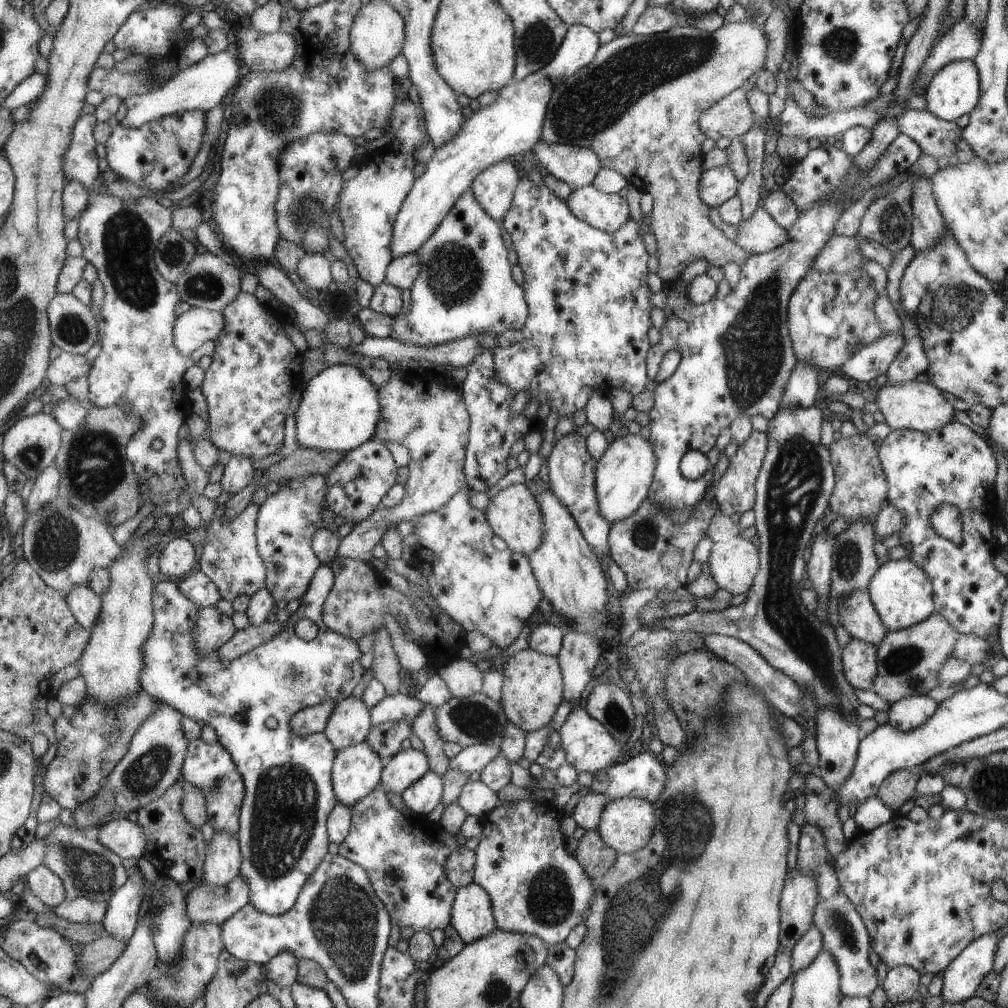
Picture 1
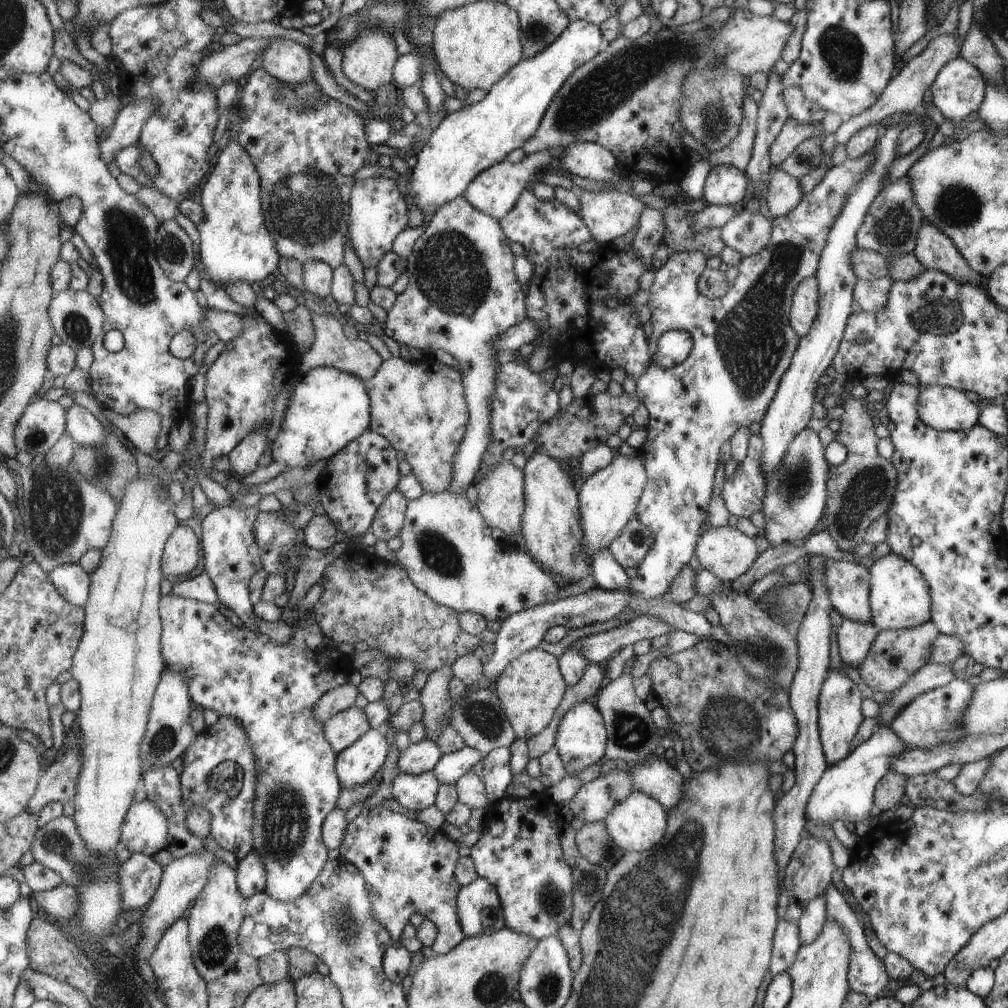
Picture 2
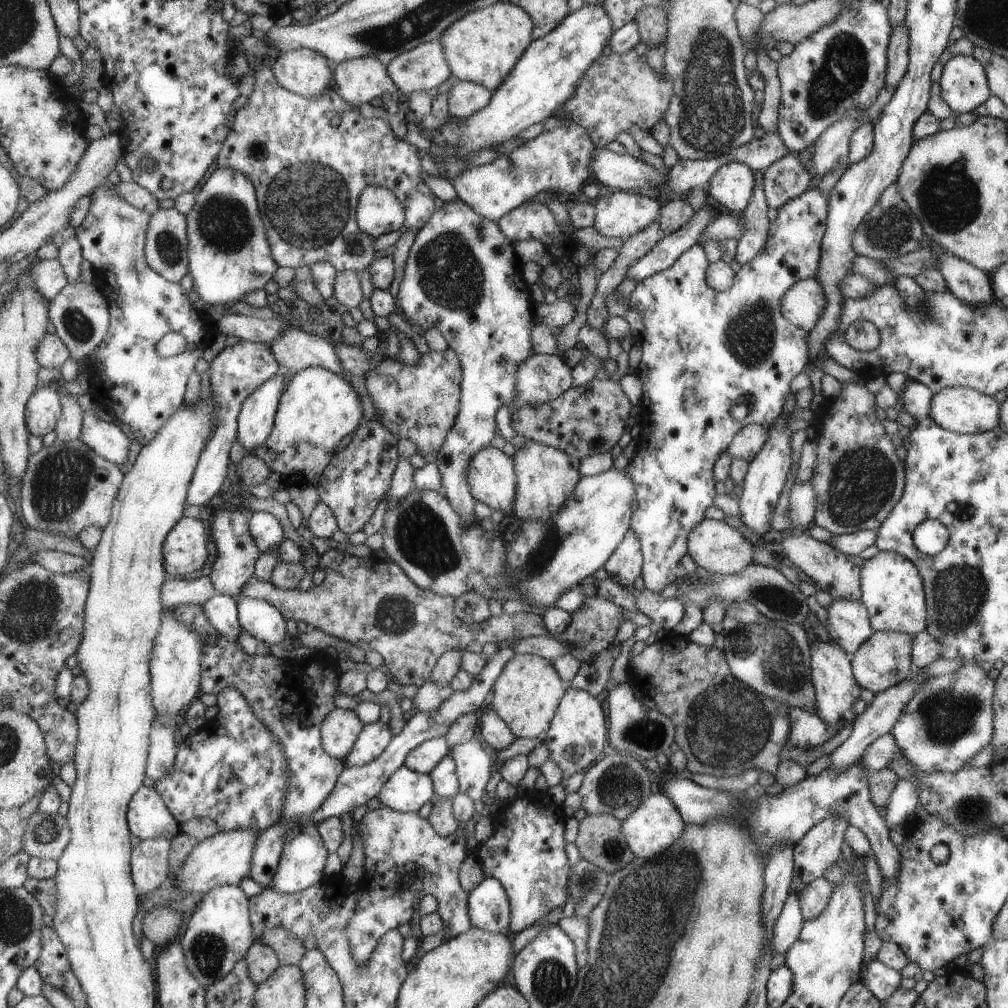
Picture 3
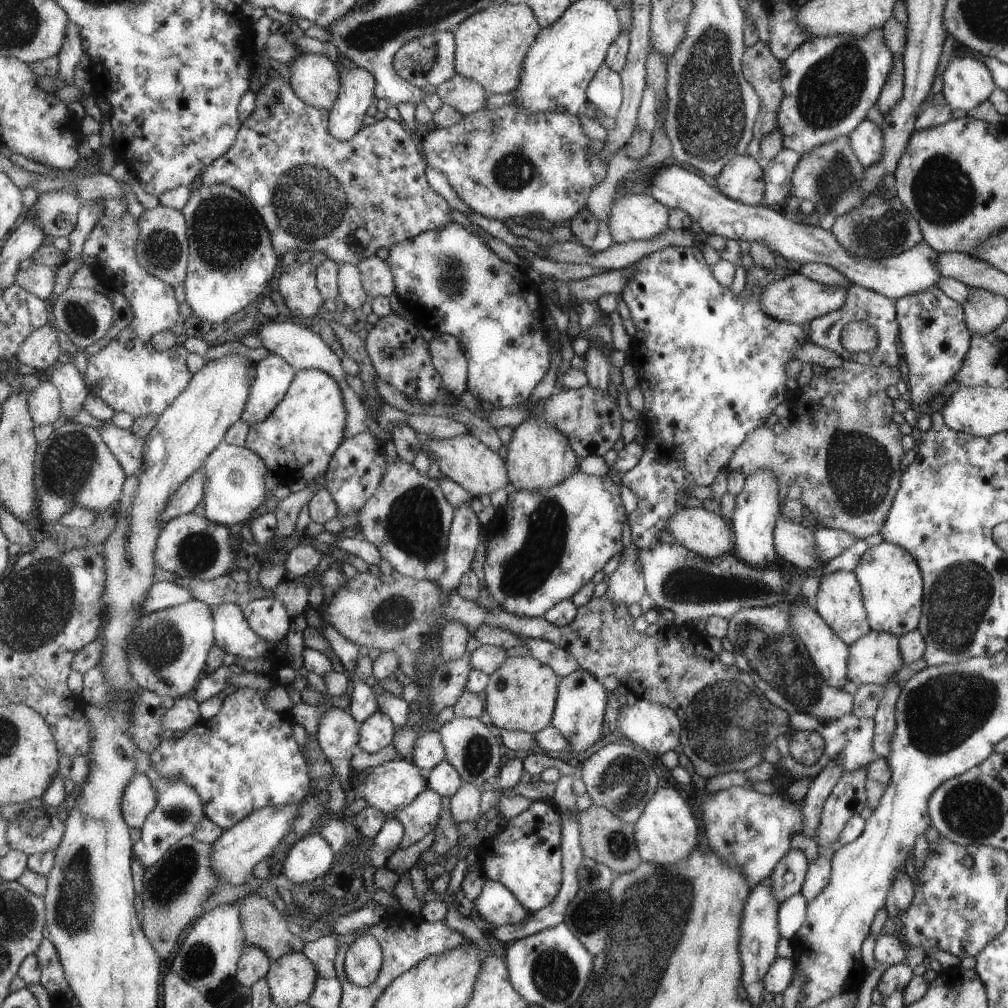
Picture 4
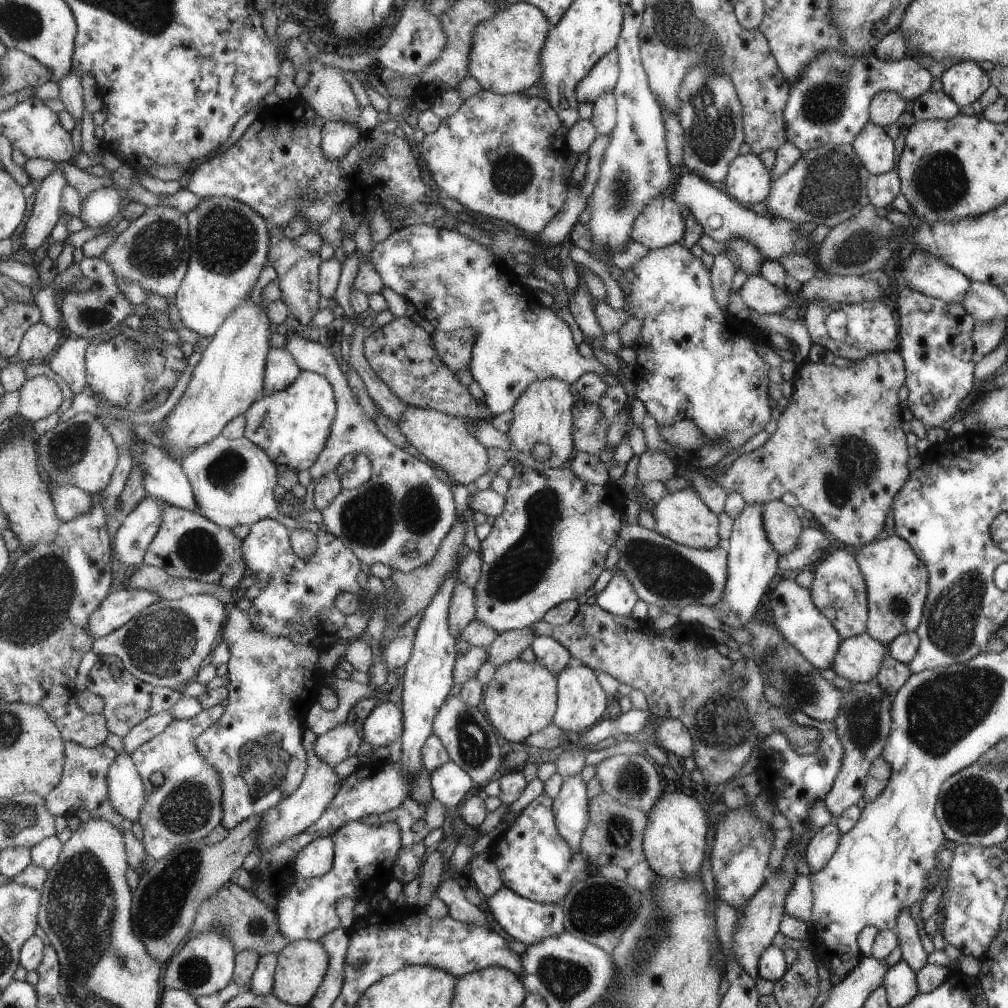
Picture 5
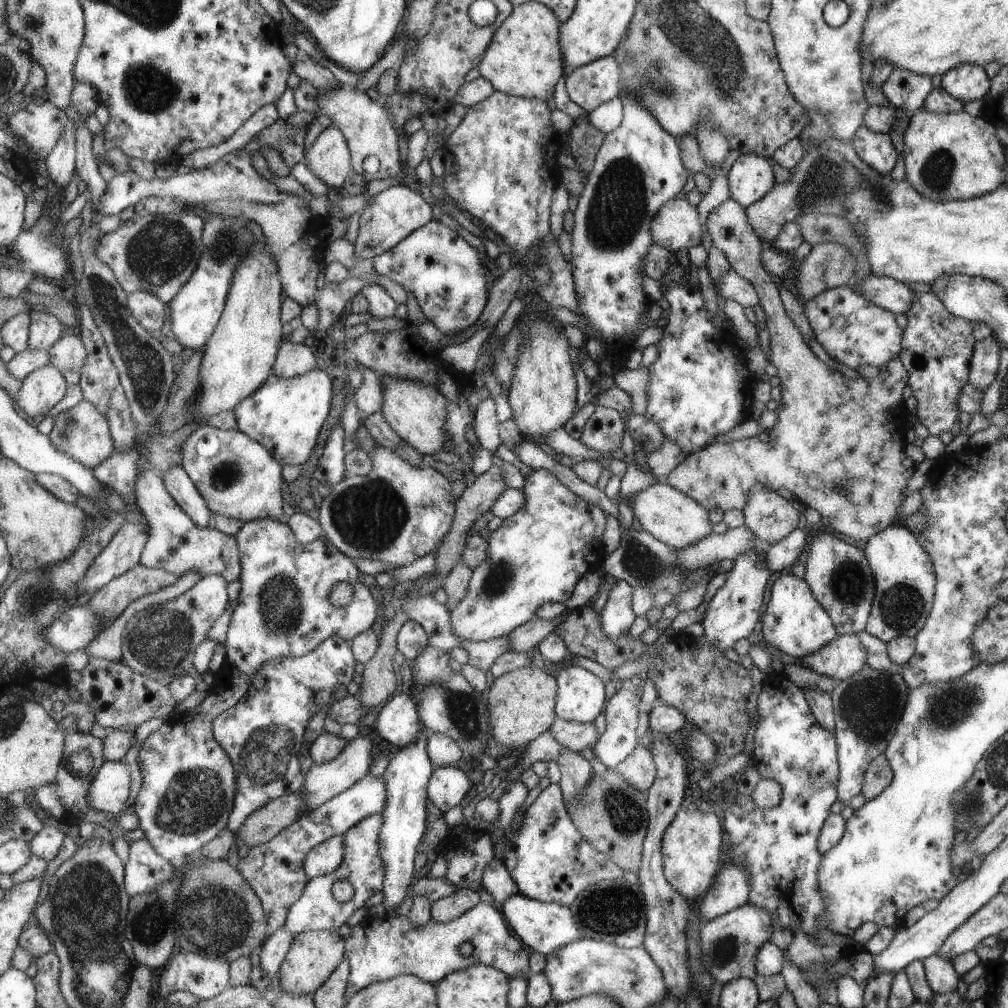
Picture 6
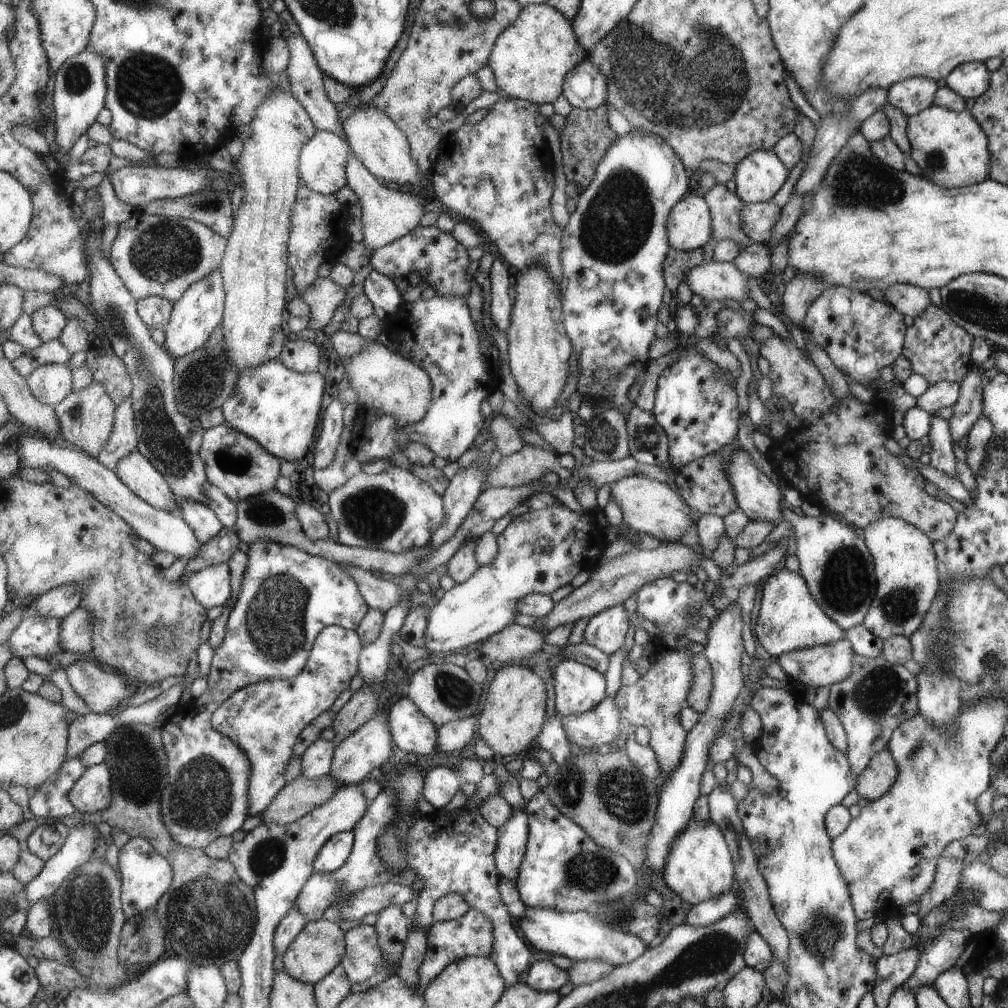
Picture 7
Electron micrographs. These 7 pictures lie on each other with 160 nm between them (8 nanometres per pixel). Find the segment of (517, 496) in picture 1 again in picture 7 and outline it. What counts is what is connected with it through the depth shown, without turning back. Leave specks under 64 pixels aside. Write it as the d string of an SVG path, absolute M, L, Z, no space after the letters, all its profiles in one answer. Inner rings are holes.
M368 340L368 346L361 353L345 358L345 362L347 375L359 395L361 407L367 406L393 415L402 427L425 418L434 400L434 382L426 368L409 357L391 352L375 340Z

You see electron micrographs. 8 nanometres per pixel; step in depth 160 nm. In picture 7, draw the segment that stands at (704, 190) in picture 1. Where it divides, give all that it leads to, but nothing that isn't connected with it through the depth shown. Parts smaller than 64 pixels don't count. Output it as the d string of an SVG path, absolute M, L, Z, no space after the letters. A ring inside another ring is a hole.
M753 151L733 167L734 193L744 203L769 201L789 172L773 151Z

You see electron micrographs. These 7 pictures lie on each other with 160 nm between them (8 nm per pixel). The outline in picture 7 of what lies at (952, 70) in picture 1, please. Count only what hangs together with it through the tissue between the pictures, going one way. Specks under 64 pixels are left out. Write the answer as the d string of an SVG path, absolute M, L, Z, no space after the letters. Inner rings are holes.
M971 61L955 67L946 76L946 85L953 91L966 98L977 99L990 84L990 71L985 63Z

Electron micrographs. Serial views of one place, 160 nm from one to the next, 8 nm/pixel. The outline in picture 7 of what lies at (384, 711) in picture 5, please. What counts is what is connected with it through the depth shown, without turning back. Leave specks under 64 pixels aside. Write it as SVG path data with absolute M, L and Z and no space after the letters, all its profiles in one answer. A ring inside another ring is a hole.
M407 693L390 708L388 717L394 744L400 750L421 756L439 752L438 726Z

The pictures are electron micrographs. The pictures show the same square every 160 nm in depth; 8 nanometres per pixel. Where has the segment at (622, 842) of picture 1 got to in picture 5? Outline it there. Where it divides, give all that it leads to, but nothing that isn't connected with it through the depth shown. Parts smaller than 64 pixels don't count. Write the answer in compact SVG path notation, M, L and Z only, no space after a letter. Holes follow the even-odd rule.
M671 788L669 793L662 792L656 799L654 805L647 814L645 831L642 832L642 849L647 864L655 875L659 877L671 877L680 879L697 875L699 864L703 860L703 848L705 848L705 834L707 834L707 822L705 822L705 812L701 810L699 802L691 796L683 796Z

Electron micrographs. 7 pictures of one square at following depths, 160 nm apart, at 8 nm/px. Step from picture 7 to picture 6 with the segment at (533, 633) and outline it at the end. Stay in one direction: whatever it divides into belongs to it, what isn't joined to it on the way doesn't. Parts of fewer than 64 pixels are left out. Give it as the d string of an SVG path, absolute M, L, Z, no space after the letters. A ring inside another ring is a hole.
M506 635L490 641L464 640L461 647L469 654L467 664L477 667L483 672L489 672L497 658L504 652L511 650L510 640Z

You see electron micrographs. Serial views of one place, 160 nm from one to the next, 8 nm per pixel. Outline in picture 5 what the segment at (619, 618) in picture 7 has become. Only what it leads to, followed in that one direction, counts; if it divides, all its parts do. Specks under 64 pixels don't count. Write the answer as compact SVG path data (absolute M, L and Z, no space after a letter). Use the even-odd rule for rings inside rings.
M615 570L605 588L596 596L594 604L614 615L629 617L638 599L624 572Z

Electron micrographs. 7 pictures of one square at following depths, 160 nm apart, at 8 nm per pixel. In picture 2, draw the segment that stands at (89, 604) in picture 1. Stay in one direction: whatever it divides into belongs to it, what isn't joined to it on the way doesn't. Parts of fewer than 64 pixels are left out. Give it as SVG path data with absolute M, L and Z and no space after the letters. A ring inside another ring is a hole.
M59 564L49 574L49 580L59 588L59 592L75 606L84 608L89 602L91 578L81 564Z

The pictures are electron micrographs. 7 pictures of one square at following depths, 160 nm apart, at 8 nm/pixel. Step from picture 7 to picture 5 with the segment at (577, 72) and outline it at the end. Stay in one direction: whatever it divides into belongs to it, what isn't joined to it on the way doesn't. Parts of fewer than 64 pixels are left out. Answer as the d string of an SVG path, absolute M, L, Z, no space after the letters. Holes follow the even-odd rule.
M613 47L591 67L586 78L577 84L578 102L583 102L583 100L593 102L598 94L603 91L611 91L618 79L619 71L618 54Z

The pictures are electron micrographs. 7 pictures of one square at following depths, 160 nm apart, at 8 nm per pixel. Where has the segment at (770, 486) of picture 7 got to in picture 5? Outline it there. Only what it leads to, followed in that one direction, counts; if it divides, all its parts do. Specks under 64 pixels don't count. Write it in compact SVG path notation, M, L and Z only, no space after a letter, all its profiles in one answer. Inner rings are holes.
M779 499L769 500L763 504L761 523L768 540L774 545L775 552L780 555L786 555L798 544L801 522L793 514L791 507Z

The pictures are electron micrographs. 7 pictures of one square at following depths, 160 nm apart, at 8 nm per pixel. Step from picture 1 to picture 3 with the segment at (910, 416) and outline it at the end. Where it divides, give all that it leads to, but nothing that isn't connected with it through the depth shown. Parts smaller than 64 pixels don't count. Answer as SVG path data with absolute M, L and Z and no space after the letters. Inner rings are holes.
M953 386L943 388L931 398L931 420L947 431L959 434L981 434L998 427L1000 403L993 398L971 388Z

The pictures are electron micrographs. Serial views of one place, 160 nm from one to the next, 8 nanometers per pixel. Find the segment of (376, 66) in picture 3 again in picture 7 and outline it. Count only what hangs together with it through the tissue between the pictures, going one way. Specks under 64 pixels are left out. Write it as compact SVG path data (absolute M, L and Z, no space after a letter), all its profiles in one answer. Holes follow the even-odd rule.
M319 131L303 147L299 170L303 184L324 195L335 195L348 184L347 165L352 148L339 133Z

